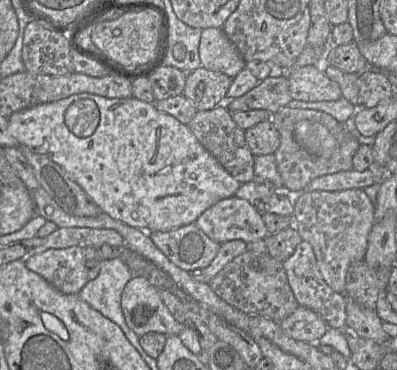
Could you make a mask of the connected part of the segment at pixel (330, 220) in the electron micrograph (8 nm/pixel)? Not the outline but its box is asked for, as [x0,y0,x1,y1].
[290,189,375,293]

